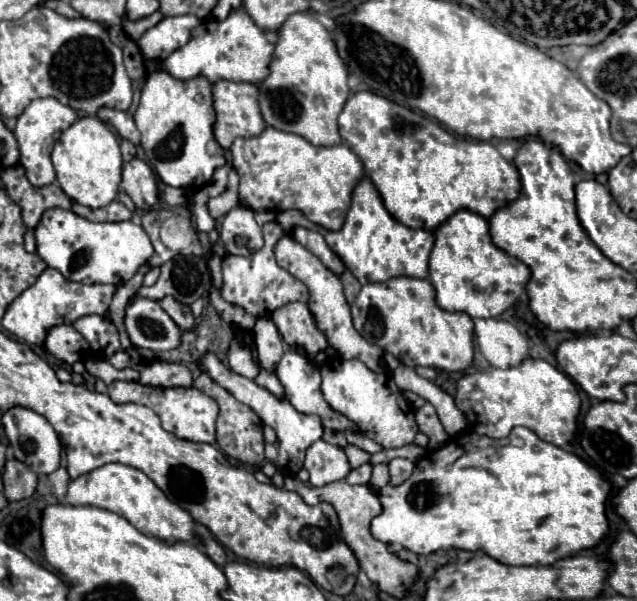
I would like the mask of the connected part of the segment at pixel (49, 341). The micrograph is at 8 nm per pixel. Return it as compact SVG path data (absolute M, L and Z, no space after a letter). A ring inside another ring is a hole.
M54 325L48 329L44 349L68 365L90 357L88 341L84 341L84 337L80 337L72 325Z

